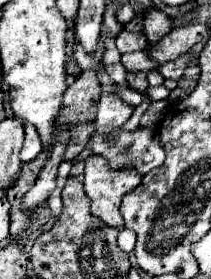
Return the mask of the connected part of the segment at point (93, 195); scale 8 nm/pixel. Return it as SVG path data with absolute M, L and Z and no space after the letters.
M89 157L85 161L85 191L87 191L87 197L91 199L91 213L95 217L99 217L103 223L107 223L109 227L115 227L115 229L123 229L125 223L123 223L123 217L121 217L121 199L123 195L127 195L127 191L133 191L139 183L141 183L141 175L137 175L135 171L129 171L129 169L121 169L121 171L111 171L107 169L107 163L103 157Z

